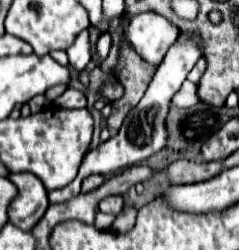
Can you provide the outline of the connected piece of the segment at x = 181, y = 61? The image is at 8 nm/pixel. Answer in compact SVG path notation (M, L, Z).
M183 31L179 35L179 39L171 45L171 49L167 51L167 57L163 59L163 65L157 67L157 73L151 79L149 89L145 91L145 95L139 101L139 105L133 107L129 111L129 115L125 117L119 133L115 137L111 137L109 141L101 143L99 147L91 149L85 155L85 159L83 159L83 163L81 163L73 183L63 187L63 189L49 191L49 201L51 203L65 203L71 197L79 195L85 177L89 177L89 175L113 175L113 173L119 173L119 171L123 171L123 169L127 169L127 167L131 167L131 165L151 157L153 153L161 151L165 147L165 141L167 141L165 117L167 117L167 111L169 111L171 97L179 91L181 83L187 79L189 71L201 59L201 55L203 55L203 47L201 47L199 33L197 31Z

